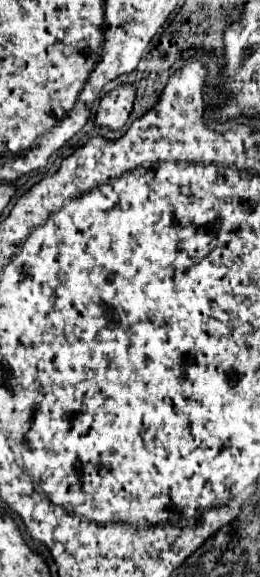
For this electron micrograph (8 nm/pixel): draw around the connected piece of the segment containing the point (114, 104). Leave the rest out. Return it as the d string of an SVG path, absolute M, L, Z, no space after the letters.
M123 84L113 92L105 94L95 114L95 126L113 132L119 130L131 114L133 100L135 100L135 88L129 84Z

